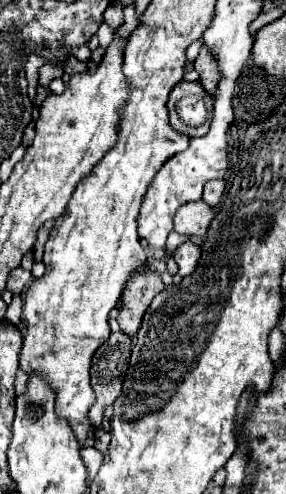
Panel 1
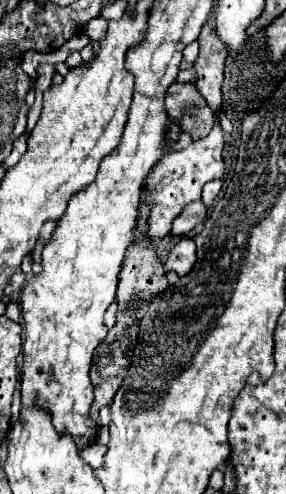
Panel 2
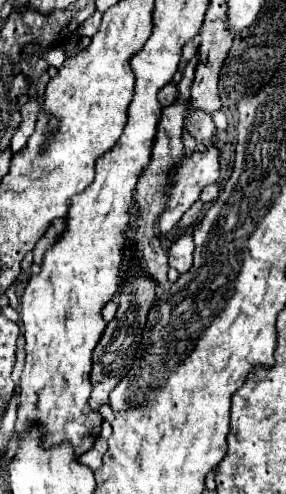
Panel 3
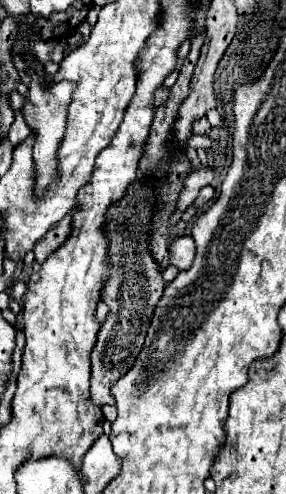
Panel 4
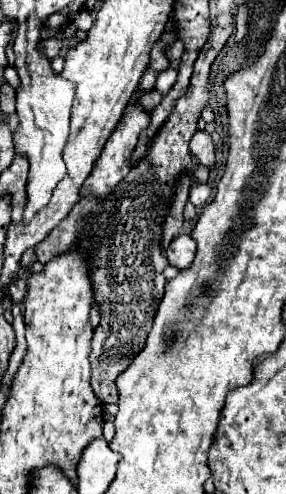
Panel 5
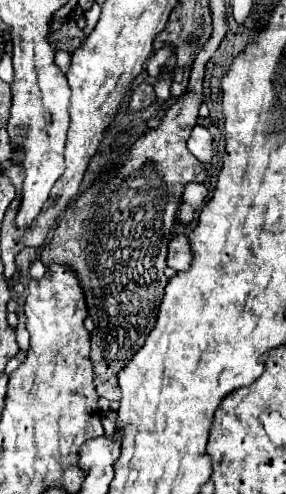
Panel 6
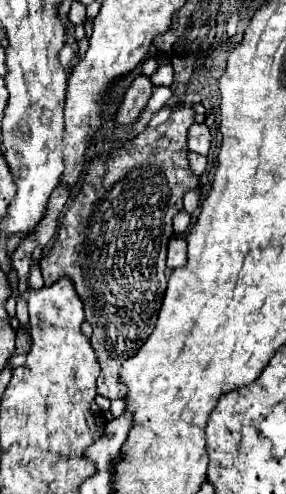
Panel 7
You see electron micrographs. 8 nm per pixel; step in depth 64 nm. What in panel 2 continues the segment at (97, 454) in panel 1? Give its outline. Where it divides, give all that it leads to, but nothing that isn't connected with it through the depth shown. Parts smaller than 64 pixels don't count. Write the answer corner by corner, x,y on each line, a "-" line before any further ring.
90,444
90,448
84,448
84,450
80,452
80,456
82,456
82,460
88,462
92,468
100,468
100,466
102,466
104,452
106,452
106,446
104,446
104,444

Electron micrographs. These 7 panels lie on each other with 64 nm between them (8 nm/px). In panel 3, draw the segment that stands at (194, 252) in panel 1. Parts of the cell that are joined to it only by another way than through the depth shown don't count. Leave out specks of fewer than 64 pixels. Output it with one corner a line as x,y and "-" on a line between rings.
182,234
168,250
168,264
176,268
180,274
184,274
192,266
192,254
194,254
194,240
190,234

